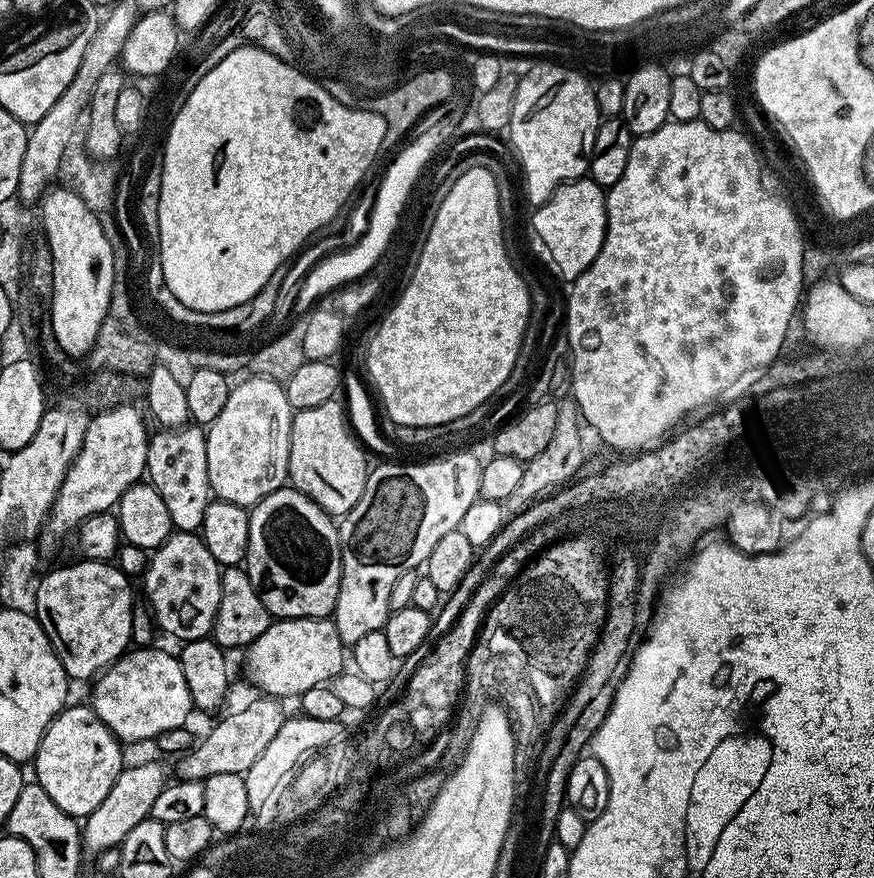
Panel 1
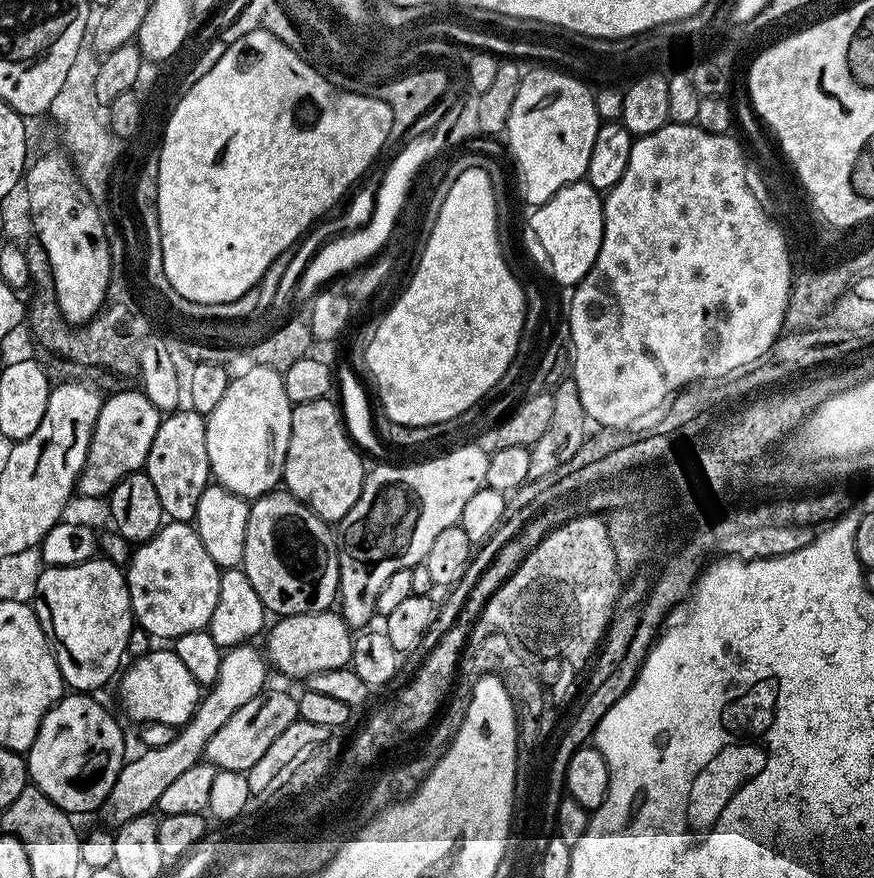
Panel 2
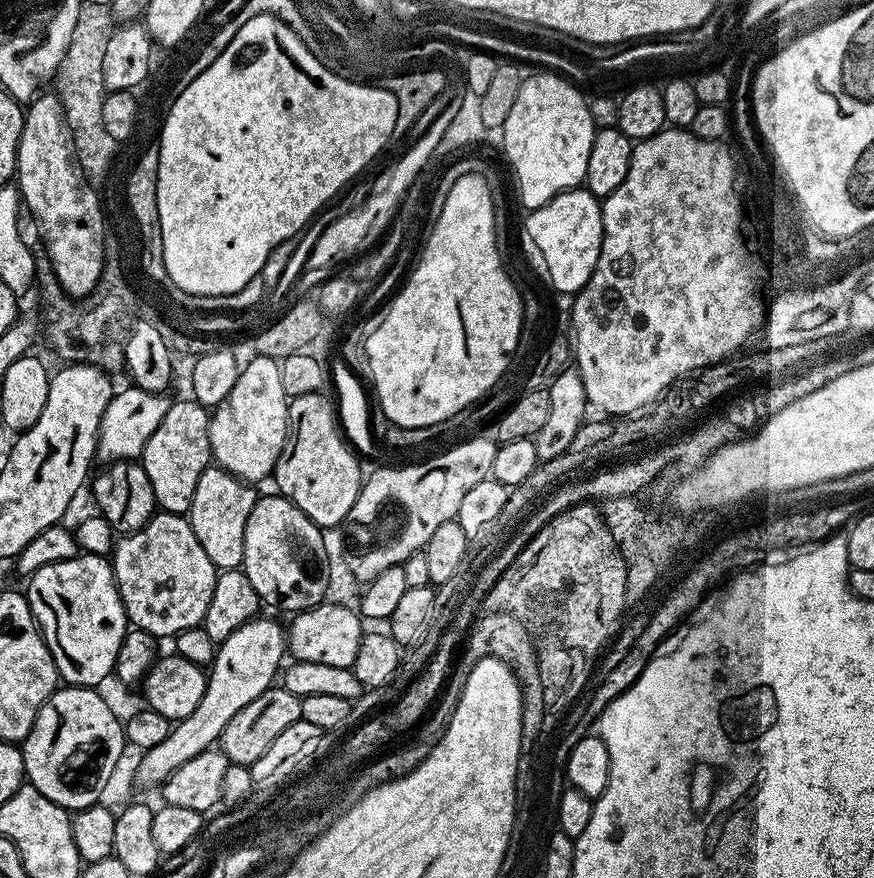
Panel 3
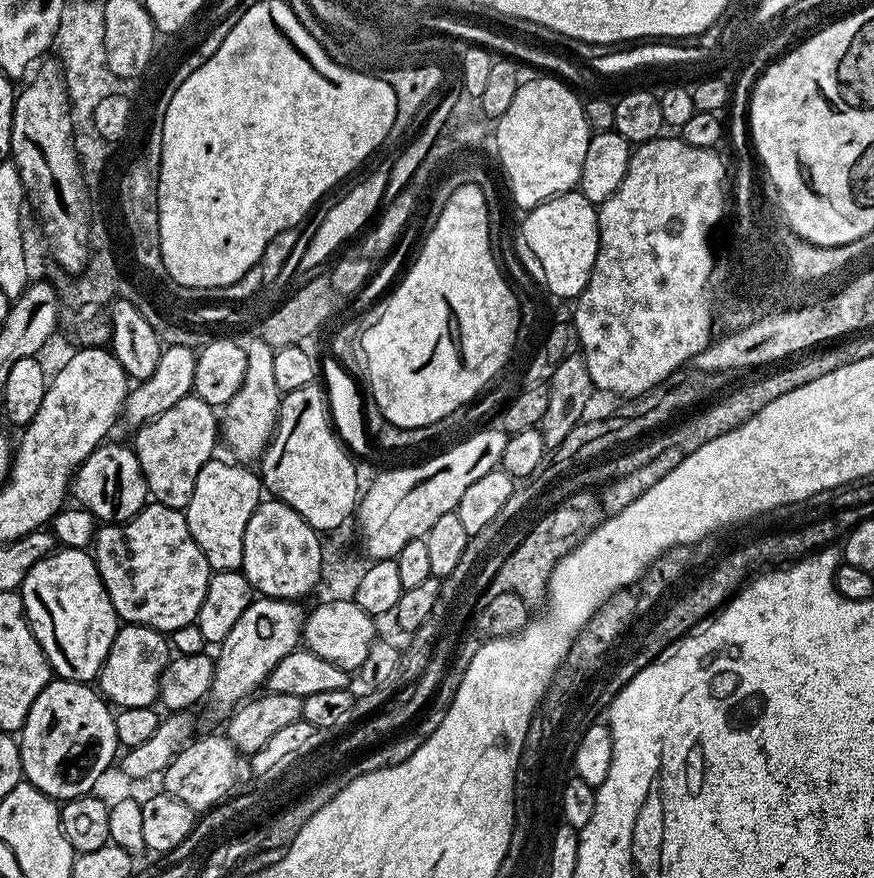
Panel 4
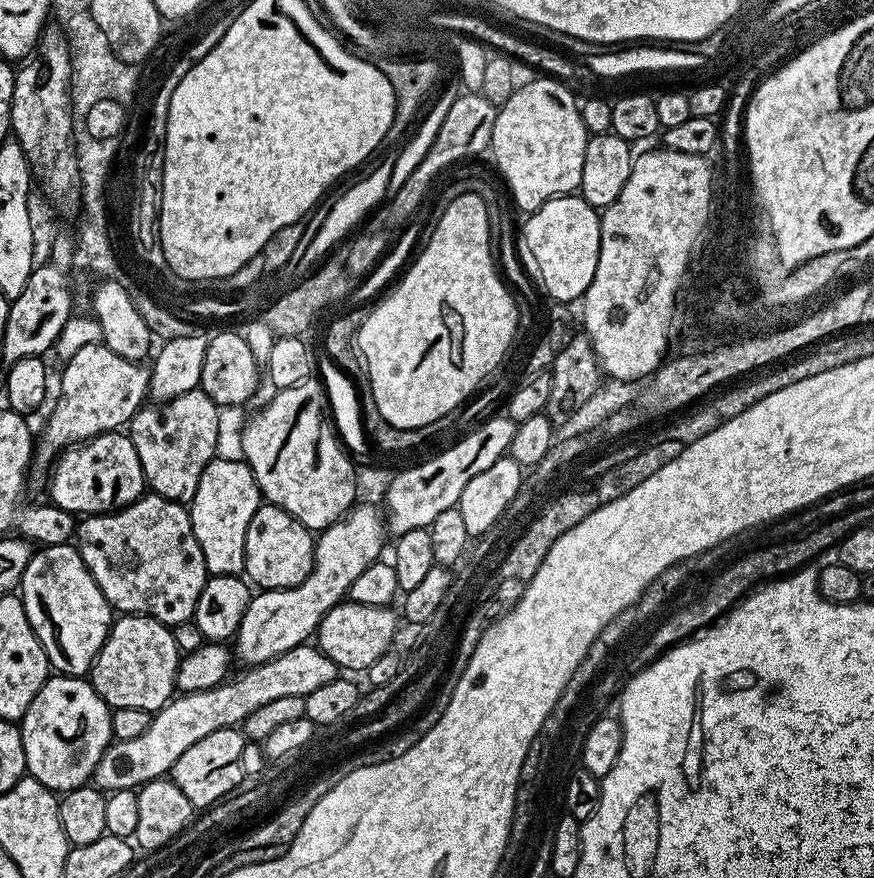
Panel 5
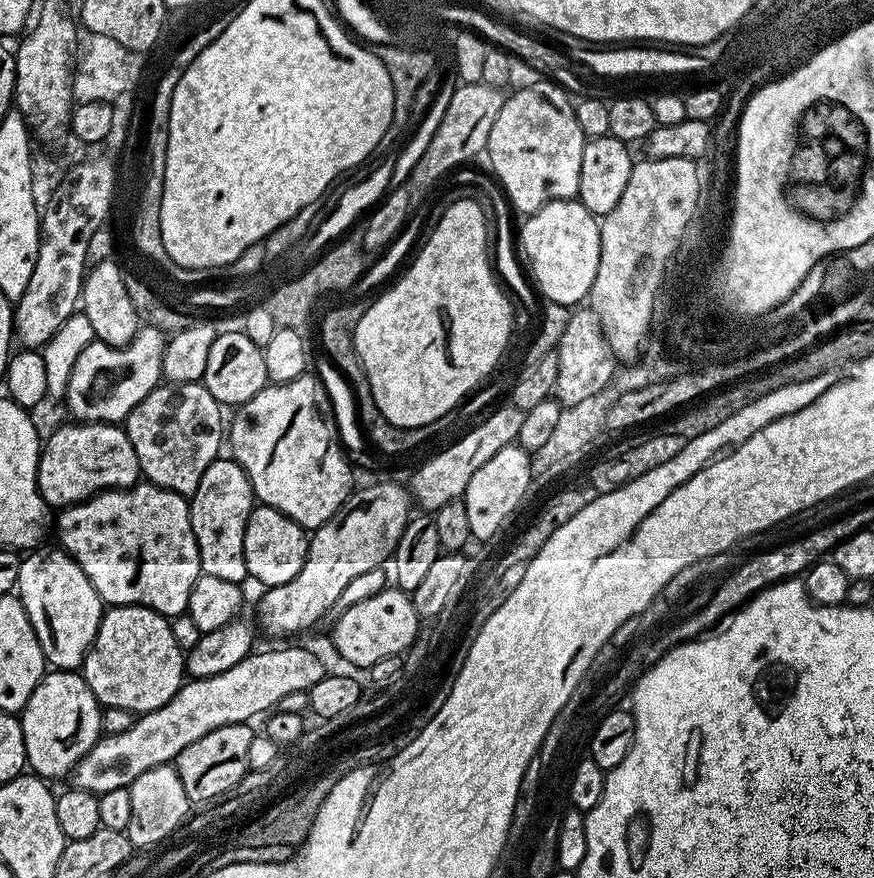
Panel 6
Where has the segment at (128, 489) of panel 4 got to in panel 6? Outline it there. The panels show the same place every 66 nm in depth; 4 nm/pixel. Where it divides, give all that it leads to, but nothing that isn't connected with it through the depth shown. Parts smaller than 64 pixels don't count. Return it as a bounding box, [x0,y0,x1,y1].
[37,423,141,510]

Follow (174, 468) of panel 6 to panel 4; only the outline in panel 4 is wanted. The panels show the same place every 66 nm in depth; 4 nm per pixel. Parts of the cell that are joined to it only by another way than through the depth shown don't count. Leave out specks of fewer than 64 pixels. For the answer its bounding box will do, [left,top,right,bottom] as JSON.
[134,394,218,510]

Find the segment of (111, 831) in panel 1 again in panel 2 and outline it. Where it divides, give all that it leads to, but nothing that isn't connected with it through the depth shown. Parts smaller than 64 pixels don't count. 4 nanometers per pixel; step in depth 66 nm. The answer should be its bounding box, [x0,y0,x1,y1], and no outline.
[102,643,270,826]

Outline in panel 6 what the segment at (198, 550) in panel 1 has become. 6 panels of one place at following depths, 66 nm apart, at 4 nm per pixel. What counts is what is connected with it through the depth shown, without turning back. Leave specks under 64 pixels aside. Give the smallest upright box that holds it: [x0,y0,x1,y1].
[54,482,202,618]

